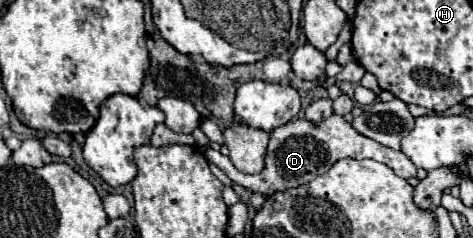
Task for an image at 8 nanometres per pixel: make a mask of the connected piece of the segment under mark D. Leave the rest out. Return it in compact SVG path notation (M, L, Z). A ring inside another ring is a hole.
M332 114L330 118L326 118L326 122L306 122L306 118L296 118L280 128L276 128L270 134L264 170L258 174L242 174L240 170L234 168L230 158L222 156L218 150L206 150L204 156L210 162L214 162L222 172L226 172L226 176L234 184L244 186L246 190L262 194L262 196L270 196L270 194L276 194L282 190L298 188L300 184L306 184L320 174L326 174L332 168L332 164L338 162L340 158L356 158L356 160L372 158L376 162L390 166L394 170L394 174L398 174L400 178L408 180L408 178L416 176L416 166L410 162L410 158L406 158L406 154L390 150L390 148L358 134L358 130L354 130L354 126L350 126L350 122L338 114Z

